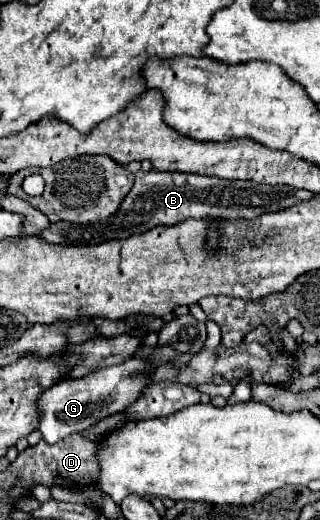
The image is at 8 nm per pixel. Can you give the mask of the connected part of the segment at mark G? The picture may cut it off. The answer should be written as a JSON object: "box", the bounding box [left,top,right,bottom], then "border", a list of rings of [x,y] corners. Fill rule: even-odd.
{"box":[40,358,154,444],"border":[[[130,358],[118,366],[108,366],[96,372],[90,372],[82,378],[68,378],[58,382],[56,386],[48,388],[40,396],[40,432],[46,438],[48,444],[56,444],[58,440],[82,432],[88,426],[100,422],[102,418],[108,418],[124,408],[128,404],[132,406],[144,388],[150,384],[150,374],[154,370],[148,362],[140,358]]]}

